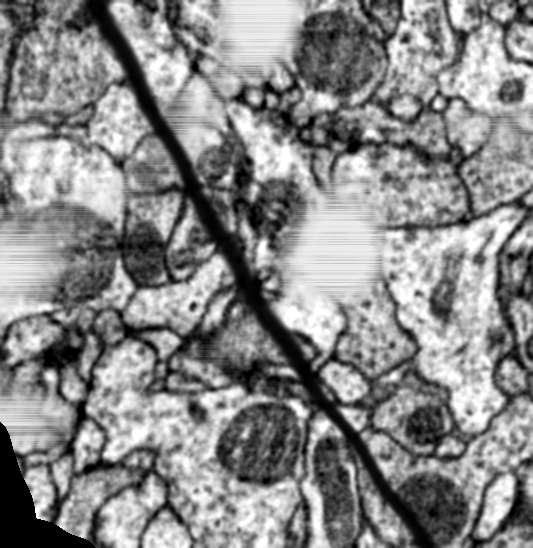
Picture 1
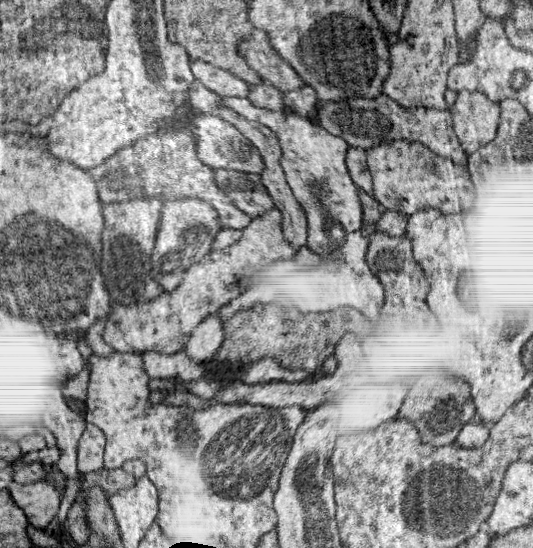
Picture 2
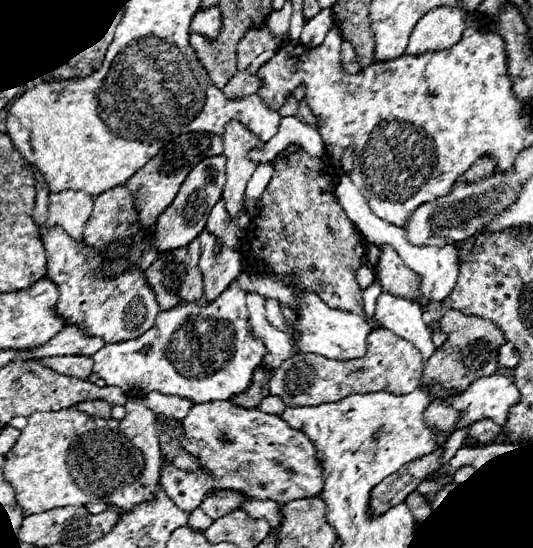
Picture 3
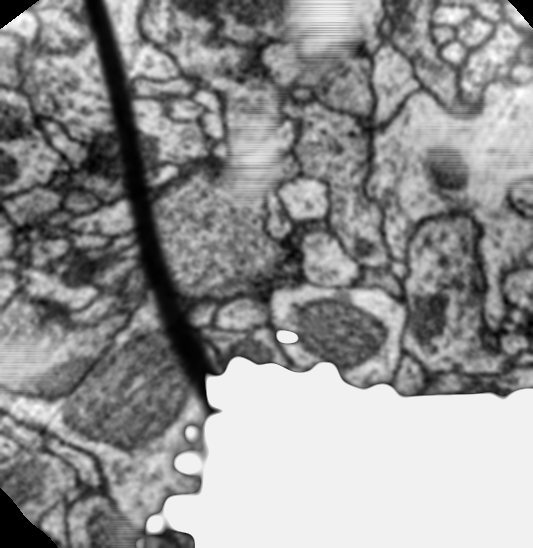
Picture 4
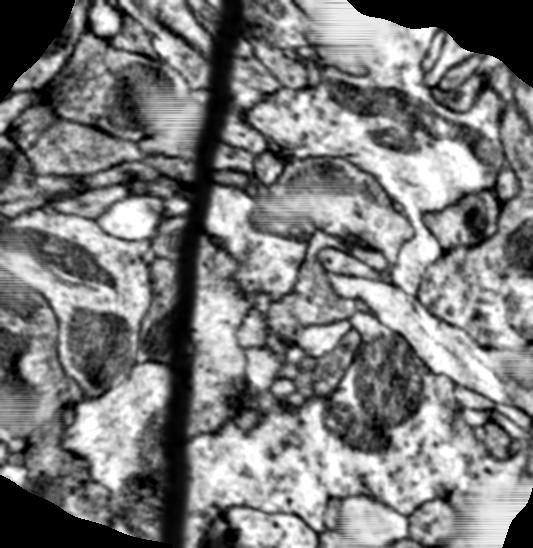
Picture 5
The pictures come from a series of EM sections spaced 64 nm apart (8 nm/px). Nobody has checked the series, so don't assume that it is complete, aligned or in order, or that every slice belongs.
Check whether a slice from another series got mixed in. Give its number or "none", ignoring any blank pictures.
none

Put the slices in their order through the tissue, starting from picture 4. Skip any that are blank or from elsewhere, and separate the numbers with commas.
4, 3, 1, 2, 5

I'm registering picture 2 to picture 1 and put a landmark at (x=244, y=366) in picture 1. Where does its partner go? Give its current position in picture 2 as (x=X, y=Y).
(x=236, y=377)

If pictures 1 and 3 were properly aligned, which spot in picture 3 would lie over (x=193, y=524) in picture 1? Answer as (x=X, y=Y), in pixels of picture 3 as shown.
(x=441, y=56)

